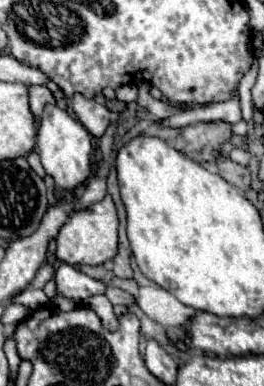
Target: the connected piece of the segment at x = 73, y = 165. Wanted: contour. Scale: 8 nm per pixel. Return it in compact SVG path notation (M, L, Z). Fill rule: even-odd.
M45 105L39 121L41 123L39 123L39 131L37 131L35 151L39 153L47 175L51 175L55 179L57 187L63 191L73 191L91 173L91 153L93 153L91 137L87 133L87 129L77 119L73 119L67 113L67 109L59 107L59 105Z

